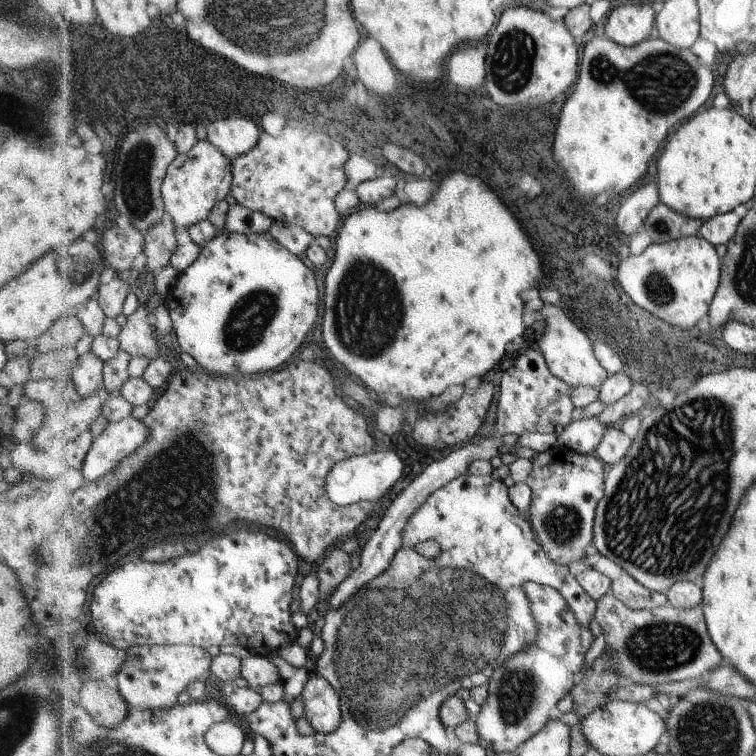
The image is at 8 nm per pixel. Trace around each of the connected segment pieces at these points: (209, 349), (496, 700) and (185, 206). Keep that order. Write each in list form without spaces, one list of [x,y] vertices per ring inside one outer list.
[[[224,232],[204,248],[200,259],[181,274],[174,290],[178,306],[174,304],[171,315],[182,350],[216,375],[260,374],[282,369],[298,357],[298,350],[302,350],[318,318],[320,298],[312,270],[271,232],[252,235]]]
[[[524,582],[522,590],[528,594],[528,600],[532,602],[532,616],[536,618],[536,628],[538,628],[536,638],[538,640],[534,640],[522,652],[514,654],[512,660],[508,660],[504,666],[496,670],[488,682],[488,699],[482,704],[480,713],[473,717],[480,746],[485,750],[492,749],[497,754],[513,753],[547,726],[546,722],[550,720],[550,712],[572,690],[576,674],[582,672],[584,656],[590,648],[590,630],[578,624],[576,615],[558,590],[536,582]]]
[[[208,138],[200,141],[192,151],[182,153],[173,163],[163,186],[163,194],[167,202],[167,213],[175,219],[178,234],[186,226],[191,228],[198,222],[210,219],[218,202],[226,200],[233,192],[233,164],[234,159]]]

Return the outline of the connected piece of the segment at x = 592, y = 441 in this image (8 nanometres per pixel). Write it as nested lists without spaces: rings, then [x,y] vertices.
[[[583,417],[574,420],[565,430],[557,436],[558,447],[568,448],[576,454],[588,456],[596,455],[606,428],[599,422],[597,417]]]

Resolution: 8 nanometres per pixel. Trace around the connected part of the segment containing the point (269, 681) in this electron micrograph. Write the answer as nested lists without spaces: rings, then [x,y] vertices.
[[[253,653],[244,659],[243,677],[254,689],[281,683],[280,670],[270,658]]]

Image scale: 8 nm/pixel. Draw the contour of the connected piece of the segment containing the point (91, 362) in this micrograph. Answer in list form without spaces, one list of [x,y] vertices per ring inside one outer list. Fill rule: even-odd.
[[[84,348],[71,379],[79,397],[88,398],[105,387],[106,364],[107,362],[100,360],[94,352]]]

